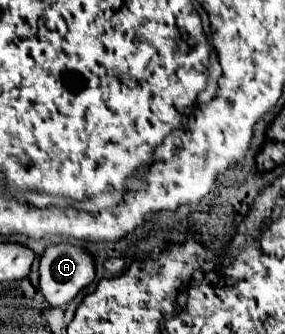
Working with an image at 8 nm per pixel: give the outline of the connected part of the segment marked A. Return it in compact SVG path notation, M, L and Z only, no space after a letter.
M53 244L41 256L39 274L41 274L39 282L41 282L41 292L45 296L45 302L51 308L59 308L59 306L67 306L79 294L79 290L83 290L87 284L93 282L95 266L93 266L93 258L85 250L71 244Z

